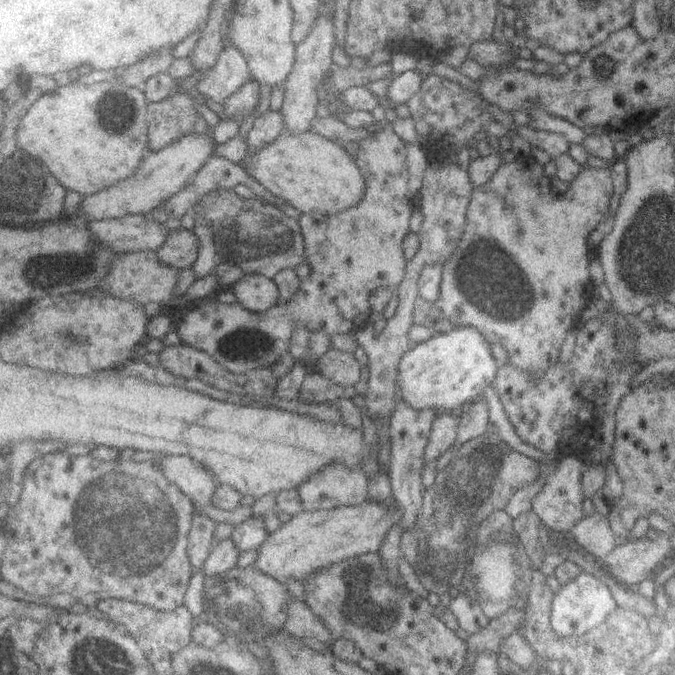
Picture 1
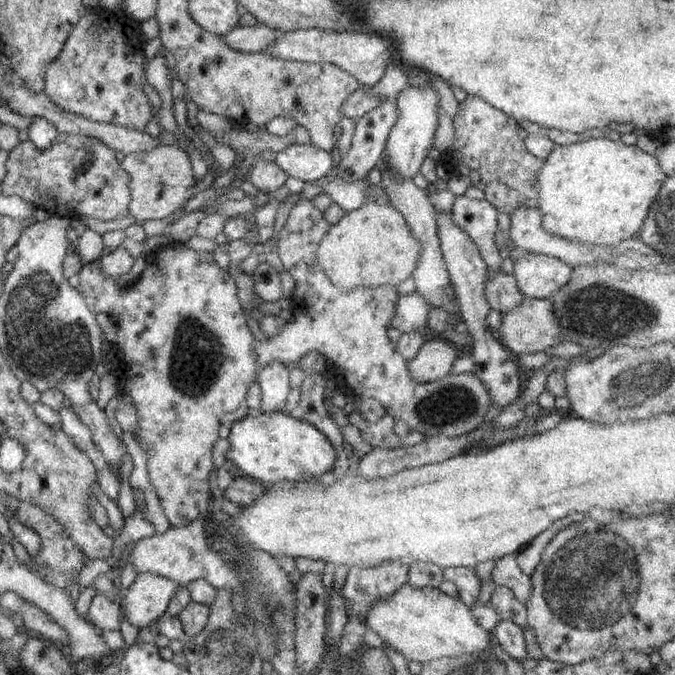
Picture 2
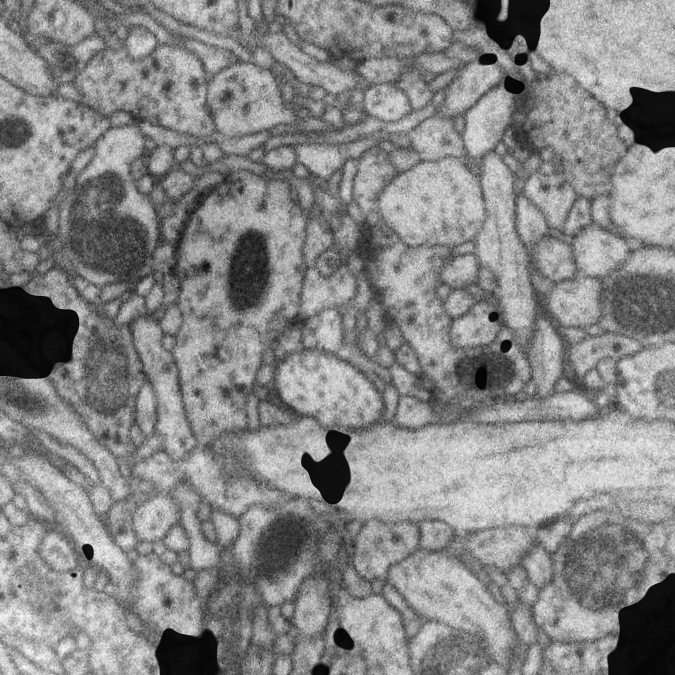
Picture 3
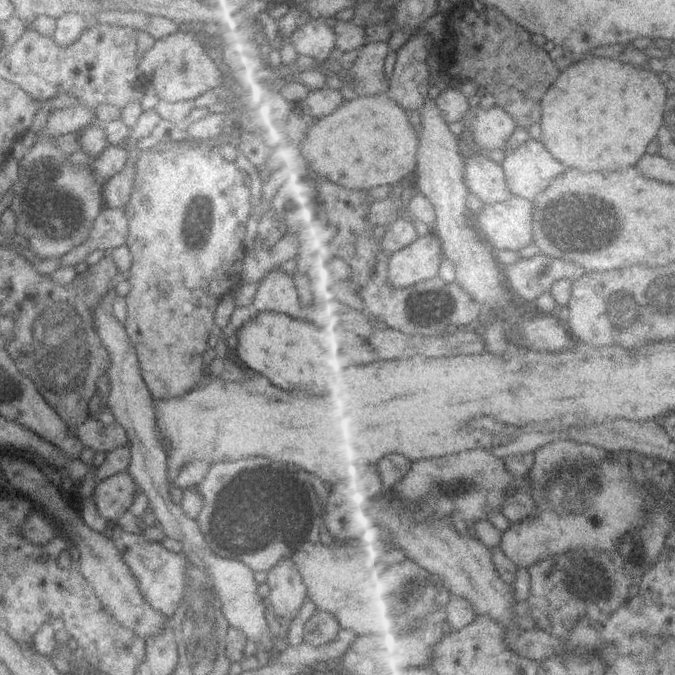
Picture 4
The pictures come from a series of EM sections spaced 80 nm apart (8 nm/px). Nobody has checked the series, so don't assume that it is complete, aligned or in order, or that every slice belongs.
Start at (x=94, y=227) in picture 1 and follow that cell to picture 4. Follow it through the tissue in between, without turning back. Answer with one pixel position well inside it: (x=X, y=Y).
(x=529, y=169)

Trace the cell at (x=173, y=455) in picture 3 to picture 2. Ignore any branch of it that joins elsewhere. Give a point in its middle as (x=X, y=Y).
(x=44, y=329)

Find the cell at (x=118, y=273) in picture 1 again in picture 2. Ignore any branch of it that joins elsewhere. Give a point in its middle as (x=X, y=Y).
(x=532, y=328)

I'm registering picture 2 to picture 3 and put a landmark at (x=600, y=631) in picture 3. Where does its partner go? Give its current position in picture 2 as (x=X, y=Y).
(x=598, y=643)

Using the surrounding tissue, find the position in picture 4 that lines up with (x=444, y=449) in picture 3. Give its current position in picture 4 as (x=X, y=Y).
(x=400, y=385)

